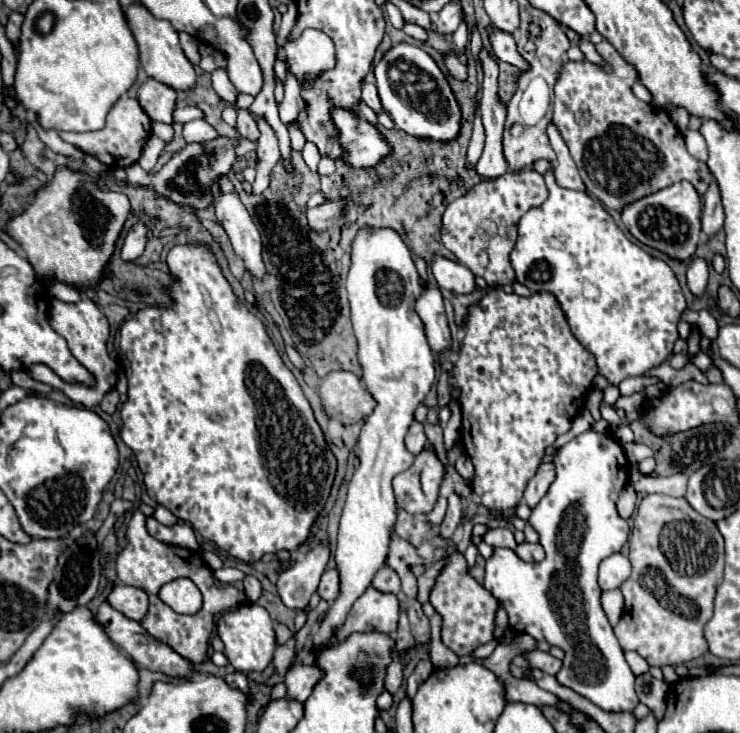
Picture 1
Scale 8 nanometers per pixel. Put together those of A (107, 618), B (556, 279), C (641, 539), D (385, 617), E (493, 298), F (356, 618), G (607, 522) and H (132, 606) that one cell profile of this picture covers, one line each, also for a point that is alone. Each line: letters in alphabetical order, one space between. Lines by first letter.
A
B
C
D F
E
G
H

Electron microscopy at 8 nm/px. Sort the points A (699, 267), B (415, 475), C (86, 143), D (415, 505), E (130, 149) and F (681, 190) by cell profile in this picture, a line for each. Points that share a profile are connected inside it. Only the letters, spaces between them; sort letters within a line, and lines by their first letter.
A
B D
C E
F

